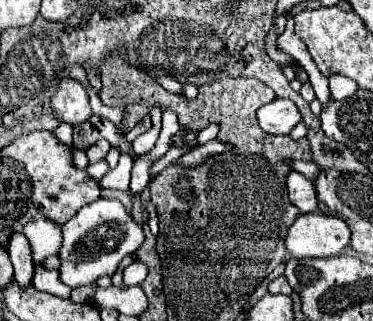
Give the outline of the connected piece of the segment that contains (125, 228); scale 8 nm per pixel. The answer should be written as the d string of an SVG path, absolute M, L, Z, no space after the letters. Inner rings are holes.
M99 198L93 204L83 206L75 216L71 216L63 226L63 244L59 248L59 278L67 286L95 284L101 276L113 276L119 268L123 256L135 252L143 244L143 230L133 222L125 212L125 206L119 200Z

